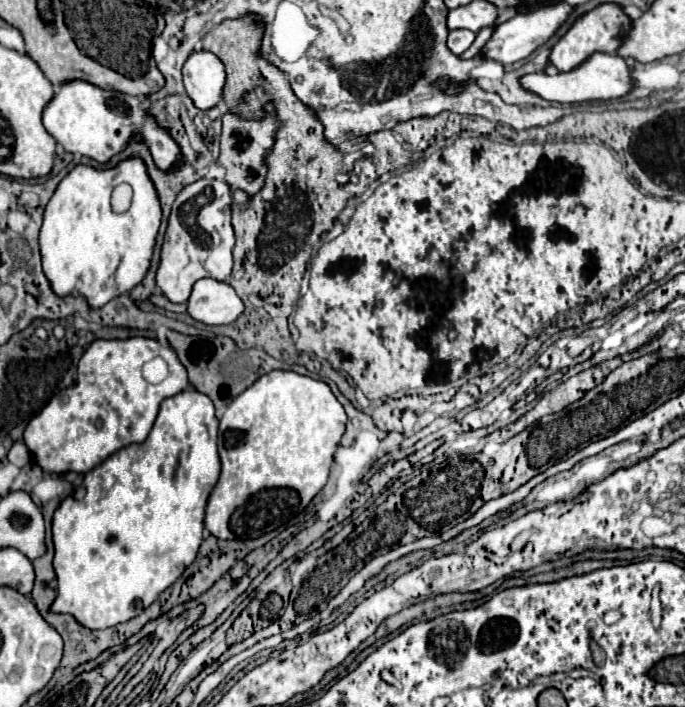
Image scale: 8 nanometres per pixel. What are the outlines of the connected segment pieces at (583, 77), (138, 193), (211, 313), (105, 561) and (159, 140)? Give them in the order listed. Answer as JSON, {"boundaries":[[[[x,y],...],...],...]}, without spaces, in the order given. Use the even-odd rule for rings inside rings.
{"boundaries":[[[[595,52],[589,60],[585,60],[581,66],[577,66],[571,72],[559,72],[559,74],[527,74],[521,78],[523,88],[539,94],[545,100],[561,102],[561,104],[575,104],[575,102],[591,102],[591,100],[617,100],[627,96],[633,90],[631,80],[631,68],[627,66],[625,58],[619,54],[603,54]]],[[[139,158],[125,160],[111,170],[95,170],[89,166],[73,168],[51,196],[39,232],[39,252],[49,286],[61,298],[79,292],[91,310],[131,292],[151,266],[159,224],[159,198]],[[121,182],[131,184],[133,204],[125,214],[113,214],[109,196]]],[[[203,278],[193,286],[191,298],[187,302],[187,312],[193,320],[209,326],[233,324],[245,306],[243,300],[227,282],[217,282]]],[[[195,388],[163,400],[159,416],[141,444],[129,444],[97,468],[85,474],[83,492],[67,496],[53,516],[53,566],[57,572],[57,598],[53,612],[71,614],[91,630],[117,626],[141,614],[169,588],[195,560],[205,532],[205,506],[221,472],[217,452],[217,428],[213,402]]],[[[83,80],[57,88],[57,94],[43,112],[43,126],[67,152],[93,158],[99,164],[107,164],[115,154],[123,152],[133,136],[141,136],[141,140],[149,146],[153,162],[161,172],[171,172],[183,162],[181,146],[173,140],[169,130],[161,128],[157,120],[141,108],[139,98],[101,90]]]]}

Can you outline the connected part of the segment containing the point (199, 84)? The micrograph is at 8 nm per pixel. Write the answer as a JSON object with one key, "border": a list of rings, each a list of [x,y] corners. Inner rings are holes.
{"border":[[[197,50],[183,66],[183,84],[195,108],[215,108],[223,98],[225,66],[215,54]]]}

